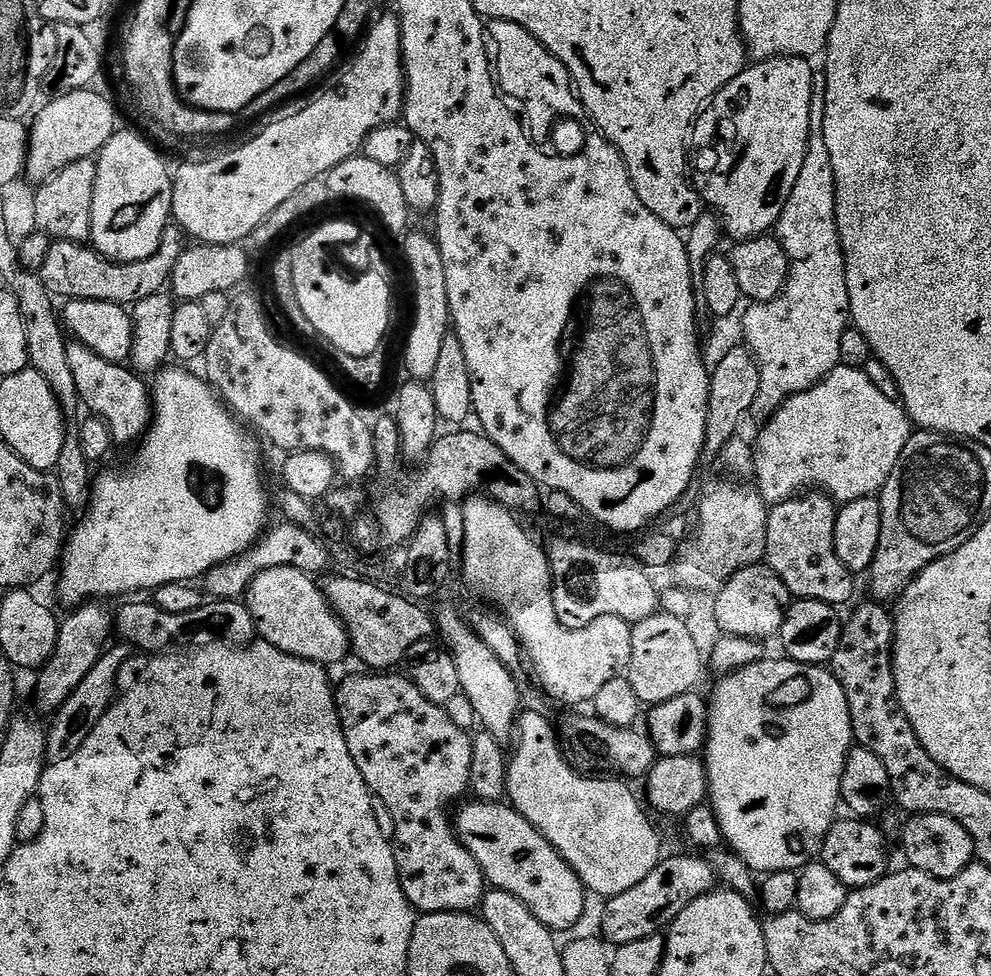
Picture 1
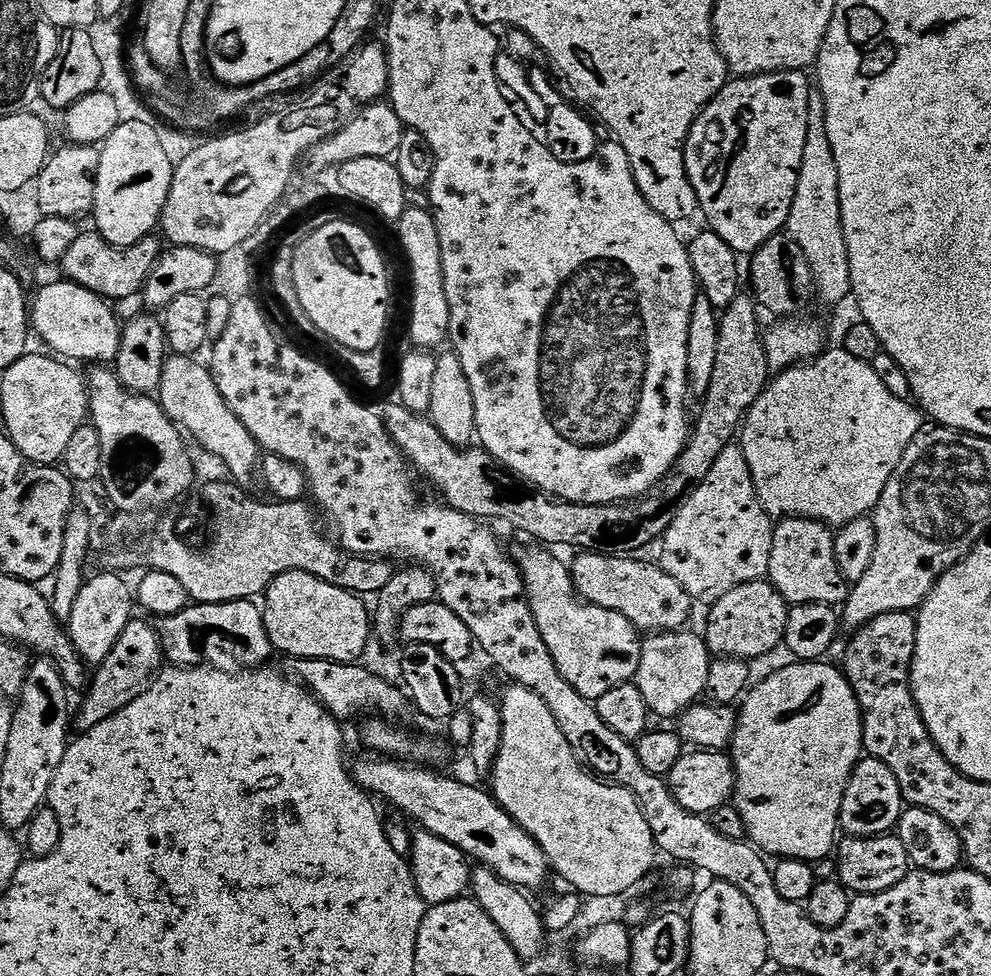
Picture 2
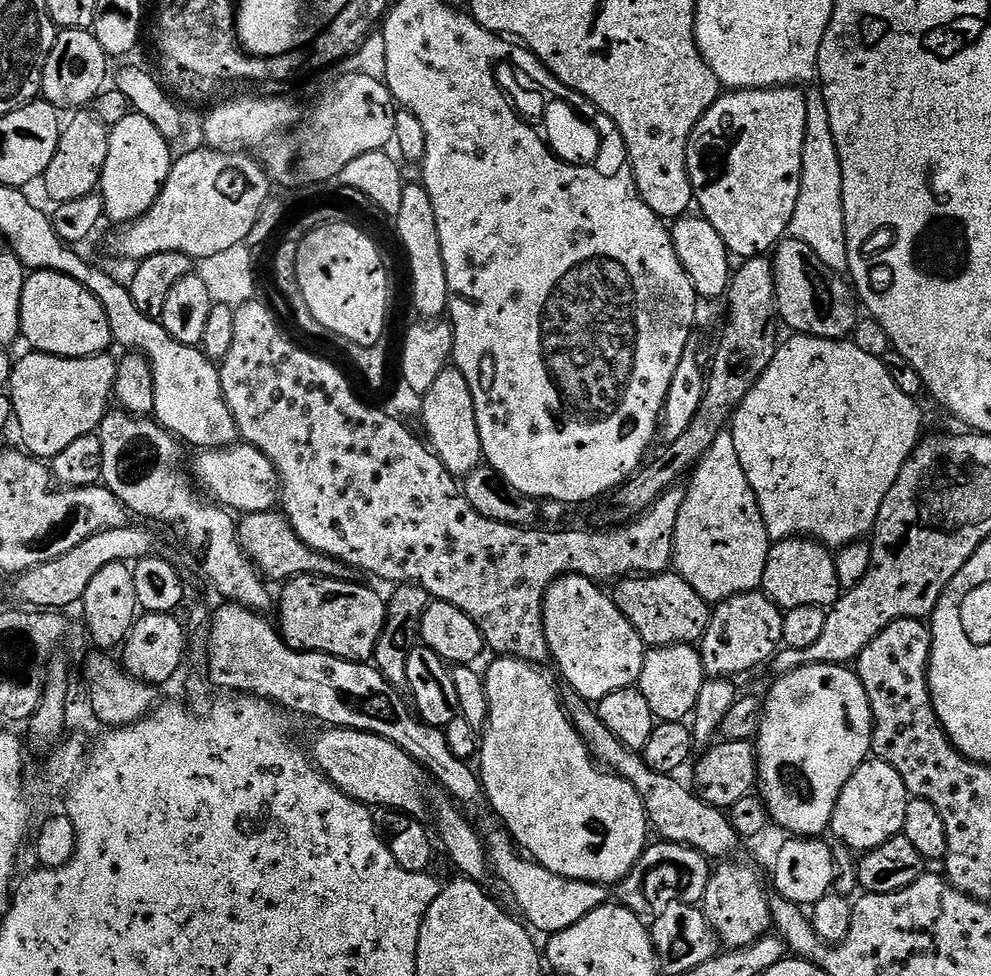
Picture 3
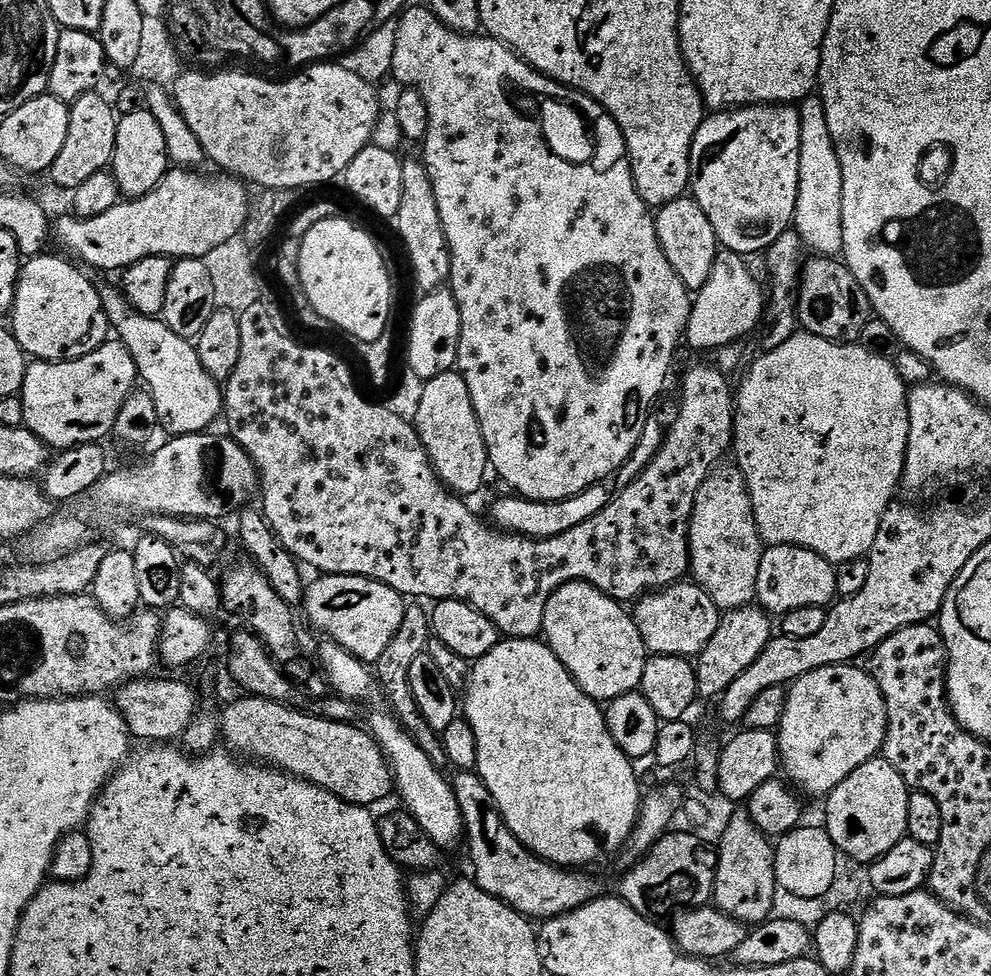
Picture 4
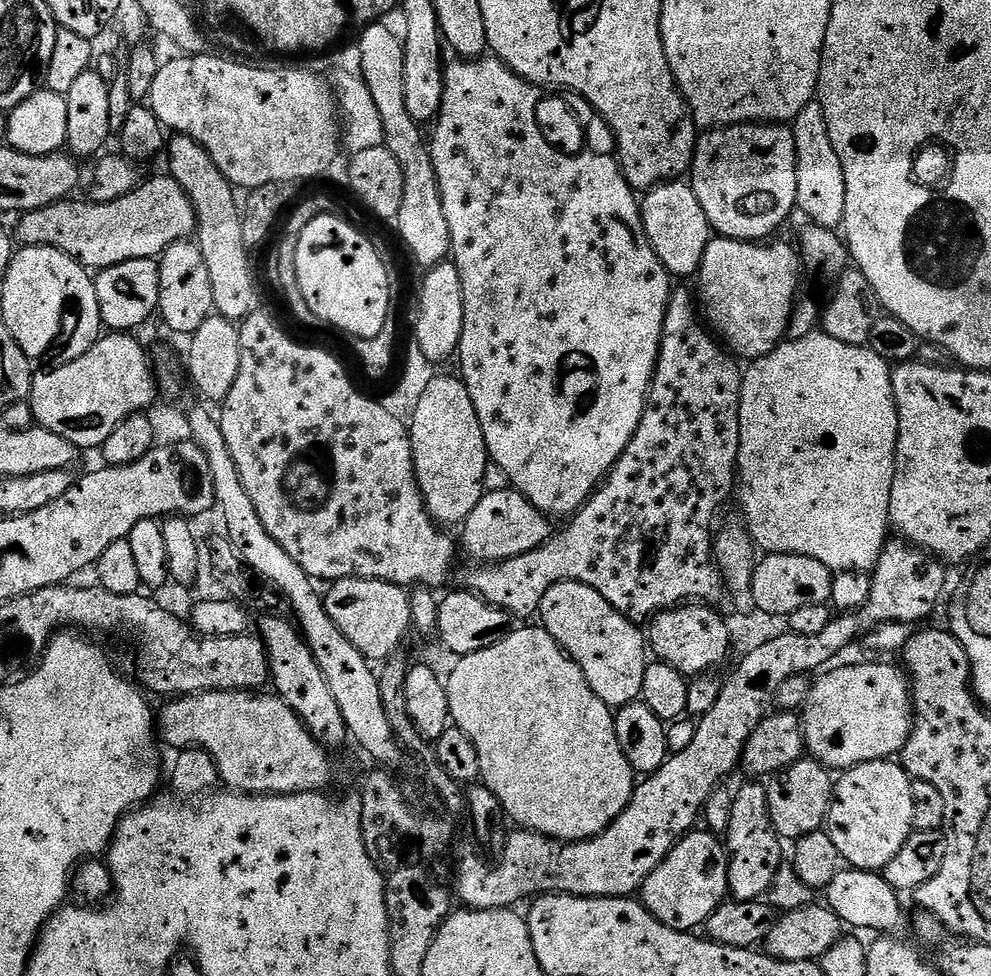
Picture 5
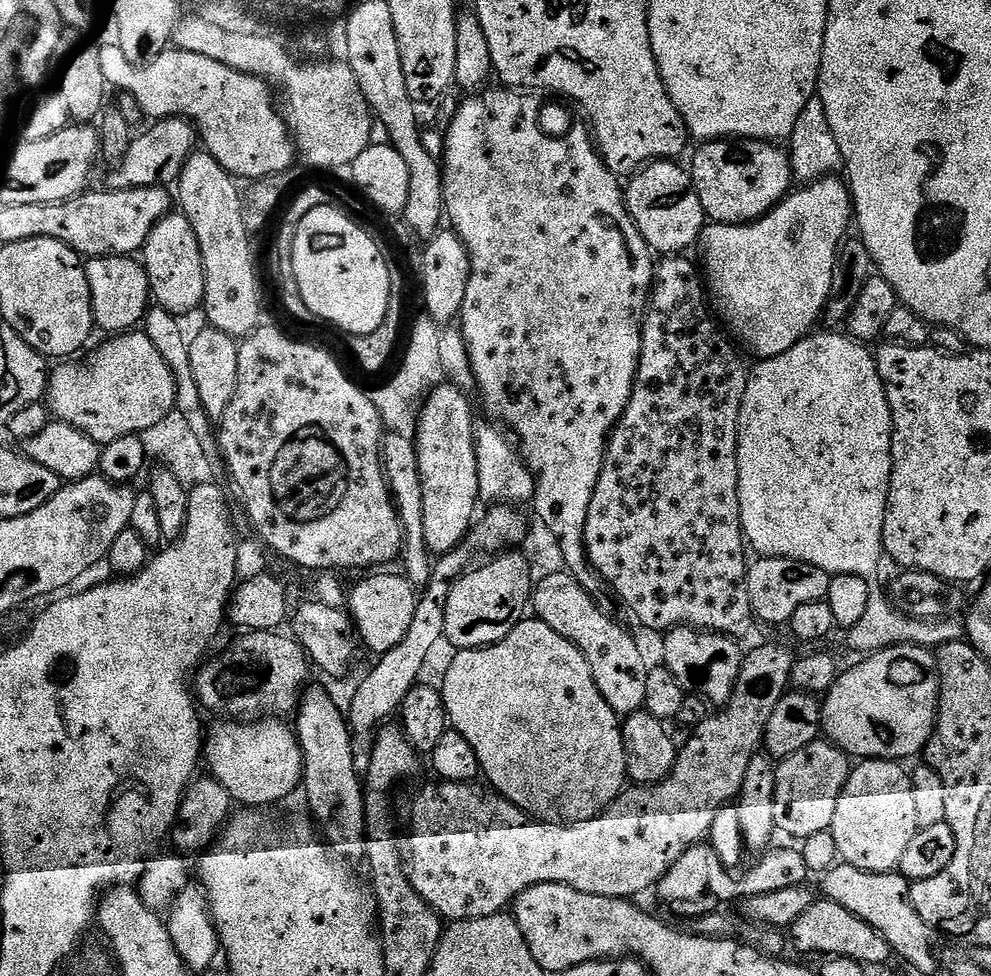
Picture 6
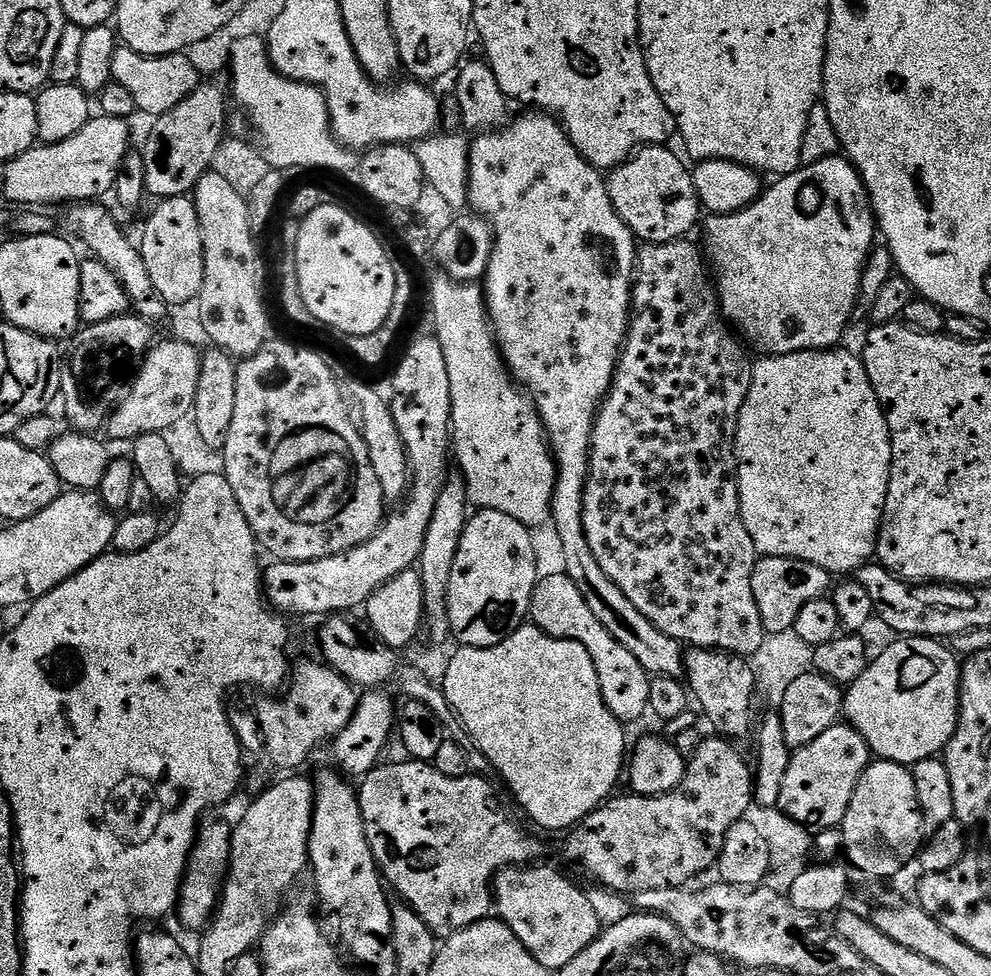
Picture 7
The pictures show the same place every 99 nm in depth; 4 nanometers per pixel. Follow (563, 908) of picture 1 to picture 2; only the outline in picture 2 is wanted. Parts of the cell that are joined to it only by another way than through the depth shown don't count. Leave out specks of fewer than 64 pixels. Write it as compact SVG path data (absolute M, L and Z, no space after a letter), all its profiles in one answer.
M364 754L356 765L351 765L350 771L358 787L417 820L423 831L458 846L469 861L494 870L498 878L510 882L515 888L533 890L542 887L550 877L550 865L542 846L538 846L538 842L534 842L534 838L530 838L530 834L506 814L491 791L484 789L483 792L472 784L439 776L428 768L431 767Z

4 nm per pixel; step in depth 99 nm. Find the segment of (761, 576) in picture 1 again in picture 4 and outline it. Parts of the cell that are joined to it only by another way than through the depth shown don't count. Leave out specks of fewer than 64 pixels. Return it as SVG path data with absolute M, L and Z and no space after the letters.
M759 606L725 611L721 615L718 630L714 630L714 638L710 638L706 650L702 650L702 654L694 660L696 690L701 697L723 696L734 678L746 674L746 670L750 670L754 662L758 662L758 654L762 654L762 650L766 650L766 646L774 638L774 624L768 620L771 620L769 613Z

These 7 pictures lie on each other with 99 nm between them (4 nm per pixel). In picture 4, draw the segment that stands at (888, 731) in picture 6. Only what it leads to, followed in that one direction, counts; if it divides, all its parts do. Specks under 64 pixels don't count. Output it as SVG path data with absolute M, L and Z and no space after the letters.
M852 662L822 666L818 670L810 670L810 674L802 674L802 678L792 681L788 688L786 710L778 729L780 767L783 775L805 797L827 797L839 784L846 782L846 778L850 778L850 774L854 774L858 766L881 755L888 729L886 702L871 671L863 672L862 669L855 668L856 666Z

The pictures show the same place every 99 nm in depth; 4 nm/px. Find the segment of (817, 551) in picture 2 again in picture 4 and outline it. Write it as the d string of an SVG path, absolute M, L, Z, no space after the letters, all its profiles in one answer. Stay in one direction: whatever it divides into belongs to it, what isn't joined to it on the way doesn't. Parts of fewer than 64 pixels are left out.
M773 544L765 547L758 571L756 600L769 614L802 610L802 606L827 609L837 599L836 569L826 558L802 546Z

